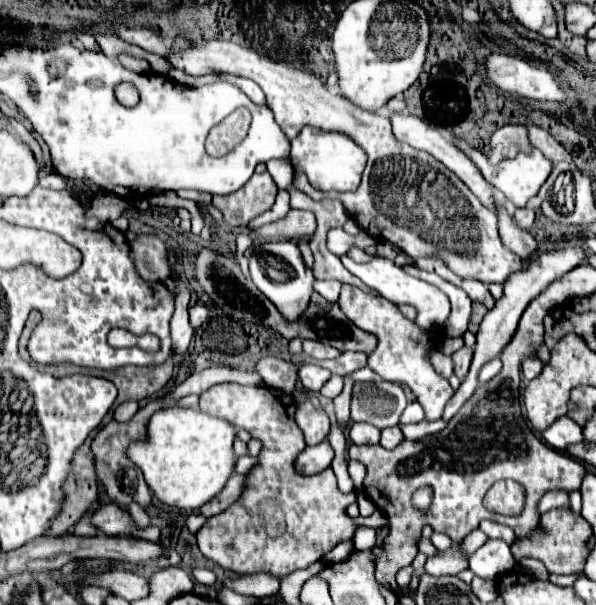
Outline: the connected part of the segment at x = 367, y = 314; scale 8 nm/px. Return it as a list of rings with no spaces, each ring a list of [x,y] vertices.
[[[348,284],[342,286],[338,304],[342,306],[342,312],[348,316],[348,320],[352,320],[358,328],[378,336],[378,348],[368,356],[370,370],[388,382],[406,384],[416,396],[416,402],[424,408],[426,420],[440,420],[444,406],[454,394],[454,390],[448,384],[448,380],[438,376],[428,362],[428,352],[430,348],[434,348],[436,334],[418,328],[412,320],[406,320],[402,312],[398,310],[398,306],[388,302],[386,298],[370,296],[362,292],[360,288],[354,288]]]

